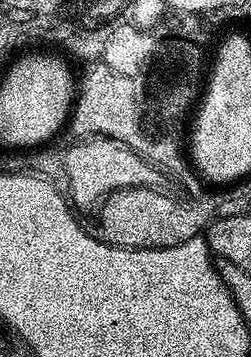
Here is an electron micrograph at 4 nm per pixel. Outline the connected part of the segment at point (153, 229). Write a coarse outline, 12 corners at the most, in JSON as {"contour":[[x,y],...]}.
{"contour":[[154,189],[101,202],[104,241],[166,249],[202,236],[207,203]]}

